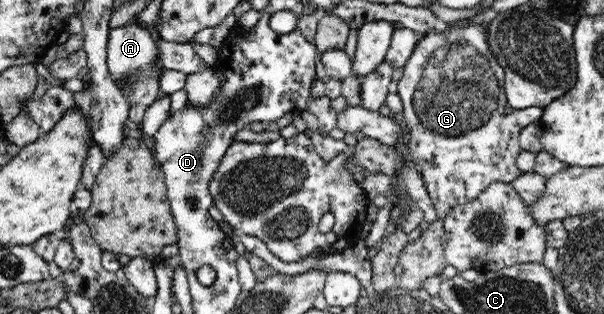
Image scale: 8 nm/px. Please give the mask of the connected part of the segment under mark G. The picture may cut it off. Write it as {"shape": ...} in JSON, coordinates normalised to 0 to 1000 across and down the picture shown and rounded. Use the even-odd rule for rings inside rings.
{"shape":[[[776,80],[763,92],[743,92],[742,99],[730,92],[697,115],[697,127],[685,153],[684,172],[677,182],[671,217],[667,217],[667,229],[671,236],[667,236],[667,248],[661,255],[661,290],[657,299],[661,299],[667,331],[667,385],[674,395],[677,424],[677,465],[674,468],[674,481],[704,589],[704,602],[707,602],[707,615],[710,615],[714,640],[720,653],[727,697],[737,697],[740,682],[752,659],[783,640],[791,624],[790,618],[793,618],[796,605],[803,605],[813,580],[848,583],[864,551],[864,541],[854,519],[856,497],[864,484],[858,443],[863,414],[869,408],[869,401],[896,379],[899,350],[889,341],[869,347],[849,347],[843,341],[834,280],[836,226],[826,201],[816,188],[816,172],[813,172],[813,156],[810,156],[806,124],[803,124],[803,83]]]}

